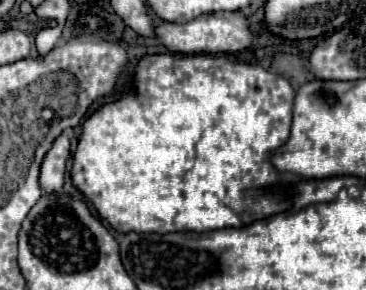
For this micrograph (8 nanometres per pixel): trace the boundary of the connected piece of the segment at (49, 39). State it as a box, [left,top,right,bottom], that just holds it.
[35,27,61,57]

